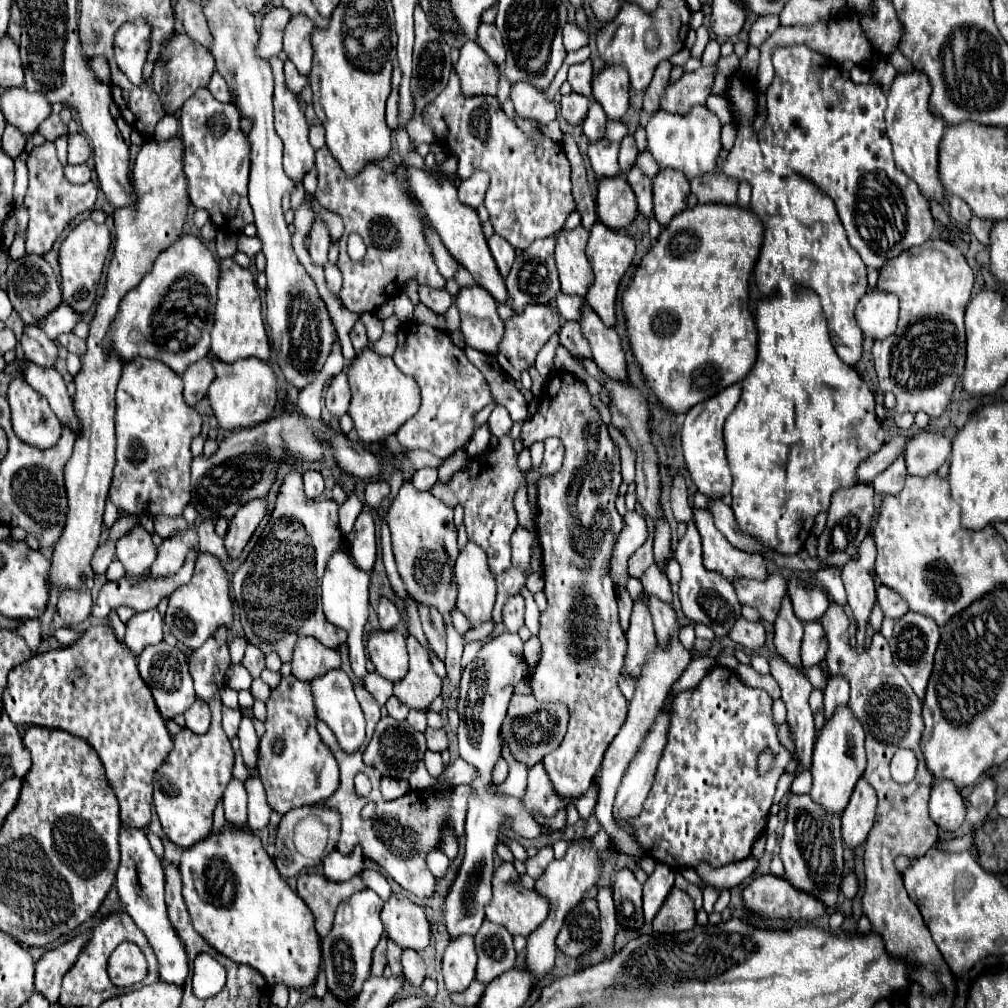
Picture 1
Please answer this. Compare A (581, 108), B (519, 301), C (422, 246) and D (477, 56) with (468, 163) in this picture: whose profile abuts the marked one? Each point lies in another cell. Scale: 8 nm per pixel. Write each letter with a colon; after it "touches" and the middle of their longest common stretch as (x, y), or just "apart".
A: apart
B: touches (539, 238)
C: apart
D: touches (466, 95)

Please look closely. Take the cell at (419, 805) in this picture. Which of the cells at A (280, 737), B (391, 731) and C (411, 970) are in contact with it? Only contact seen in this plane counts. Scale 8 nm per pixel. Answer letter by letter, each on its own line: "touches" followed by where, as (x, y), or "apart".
A: touches (334, 758)
B: touches (368, 743)
C: apart

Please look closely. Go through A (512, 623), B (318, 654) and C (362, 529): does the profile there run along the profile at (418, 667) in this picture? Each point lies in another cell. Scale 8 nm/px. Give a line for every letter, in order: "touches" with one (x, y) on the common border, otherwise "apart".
A: apart
B: apart
C: apart

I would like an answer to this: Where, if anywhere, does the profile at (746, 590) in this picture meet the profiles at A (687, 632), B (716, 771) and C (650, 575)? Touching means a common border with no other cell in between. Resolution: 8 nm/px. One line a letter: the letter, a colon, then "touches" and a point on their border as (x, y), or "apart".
A: apart
B: apart
C: apart

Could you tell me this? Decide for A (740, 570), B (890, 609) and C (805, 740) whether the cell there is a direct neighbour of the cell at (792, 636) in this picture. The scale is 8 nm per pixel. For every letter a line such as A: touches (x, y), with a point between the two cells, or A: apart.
A: apart
B: apart
C: touches (789, 662)

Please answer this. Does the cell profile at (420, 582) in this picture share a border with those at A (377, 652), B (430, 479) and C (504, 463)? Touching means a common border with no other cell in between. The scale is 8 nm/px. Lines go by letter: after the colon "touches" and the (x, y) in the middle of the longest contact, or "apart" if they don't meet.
A: apart
B: touches (416, 488)
C: touches (440, 499)

